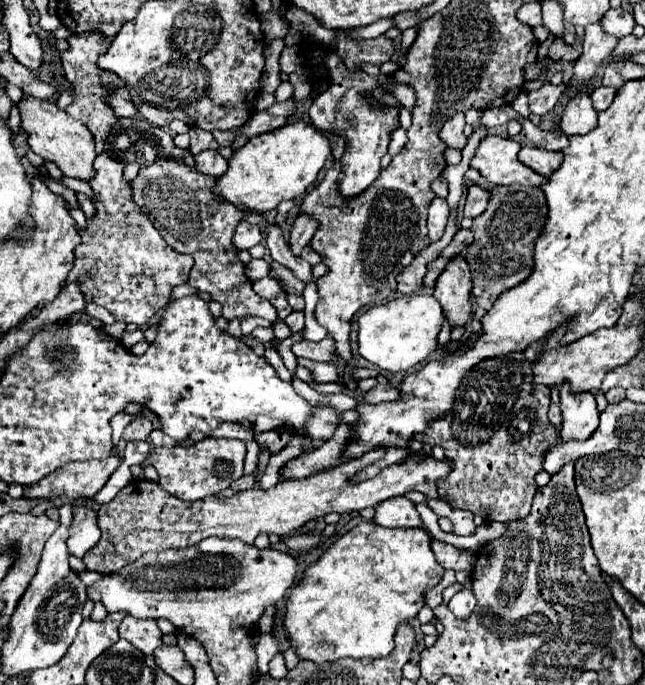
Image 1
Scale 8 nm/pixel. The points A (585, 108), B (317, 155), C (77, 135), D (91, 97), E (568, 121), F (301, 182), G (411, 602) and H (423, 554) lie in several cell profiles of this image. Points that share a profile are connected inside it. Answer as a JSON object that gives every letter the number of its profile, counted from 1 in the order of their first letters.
{"A":1,"B":2,"C":3,"D":4,"E":1,"F":2,"G":5,"H":5}

